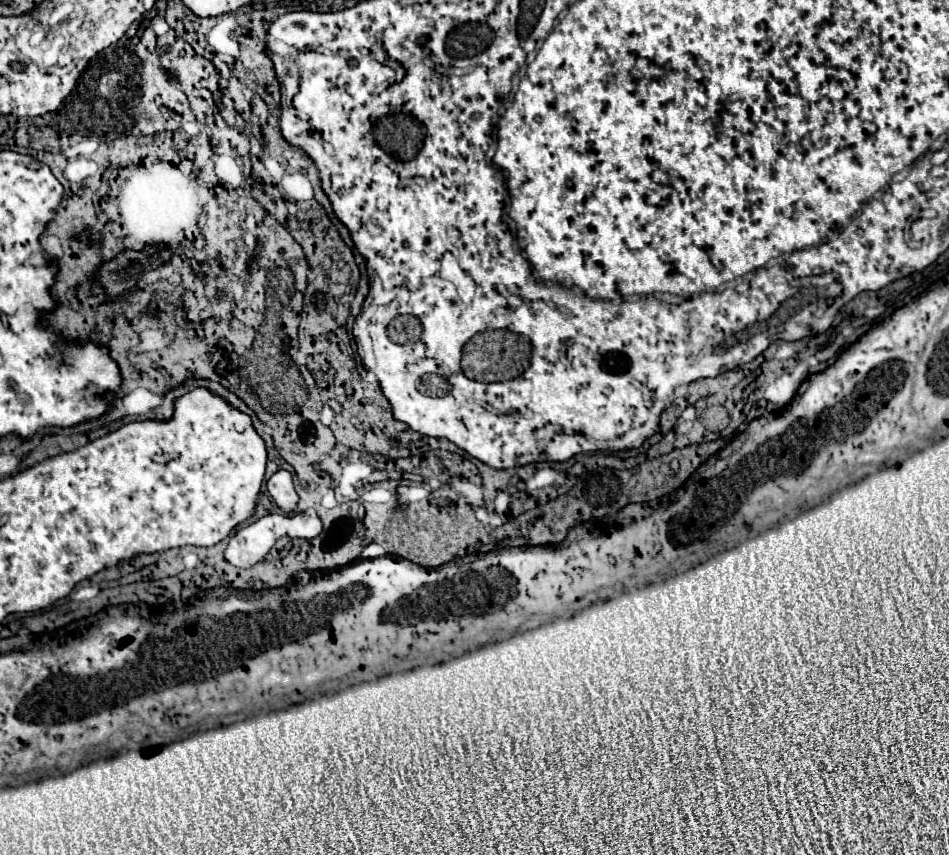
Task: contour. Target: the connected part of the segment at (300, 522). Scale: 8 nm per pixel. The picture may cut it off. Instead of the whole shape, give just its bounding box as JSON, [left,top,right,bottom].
[226,513,322,567]

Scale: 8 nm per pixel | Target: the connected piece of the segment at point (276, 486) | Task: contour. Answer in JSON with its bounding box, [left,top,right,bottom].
[268,471,298,513]

